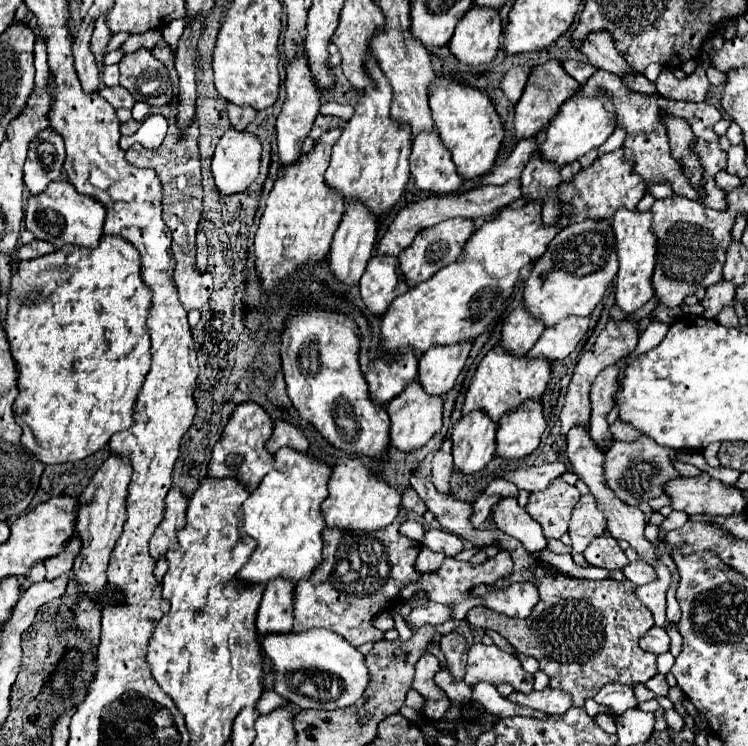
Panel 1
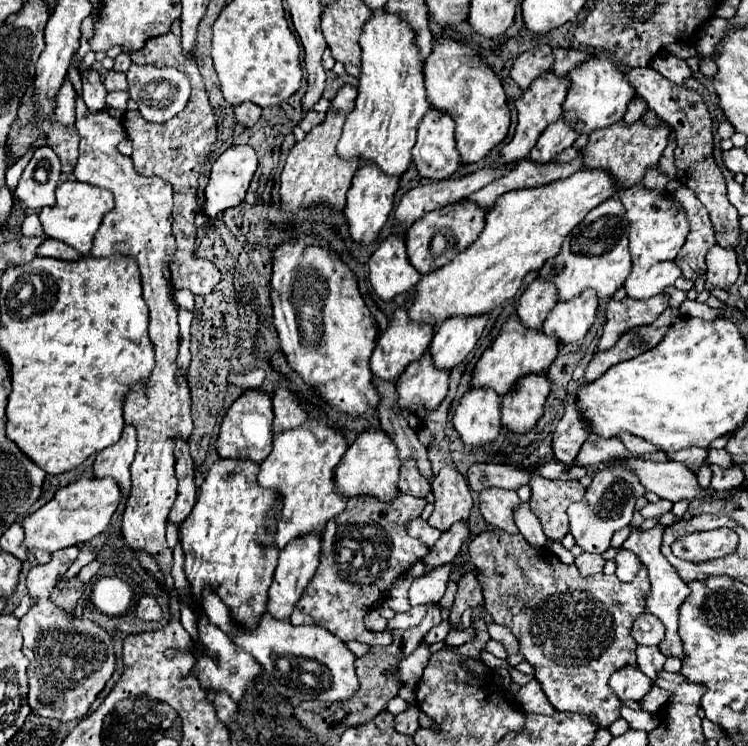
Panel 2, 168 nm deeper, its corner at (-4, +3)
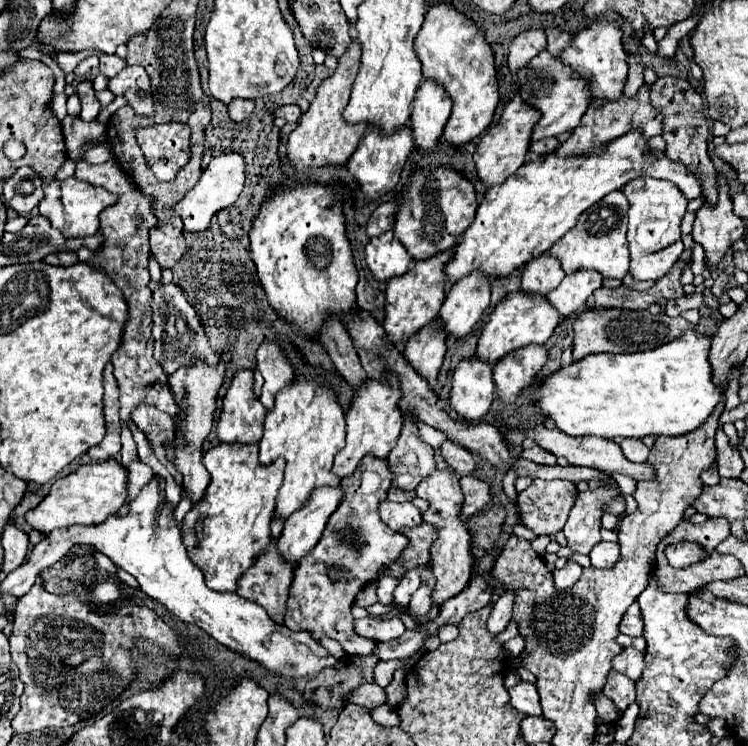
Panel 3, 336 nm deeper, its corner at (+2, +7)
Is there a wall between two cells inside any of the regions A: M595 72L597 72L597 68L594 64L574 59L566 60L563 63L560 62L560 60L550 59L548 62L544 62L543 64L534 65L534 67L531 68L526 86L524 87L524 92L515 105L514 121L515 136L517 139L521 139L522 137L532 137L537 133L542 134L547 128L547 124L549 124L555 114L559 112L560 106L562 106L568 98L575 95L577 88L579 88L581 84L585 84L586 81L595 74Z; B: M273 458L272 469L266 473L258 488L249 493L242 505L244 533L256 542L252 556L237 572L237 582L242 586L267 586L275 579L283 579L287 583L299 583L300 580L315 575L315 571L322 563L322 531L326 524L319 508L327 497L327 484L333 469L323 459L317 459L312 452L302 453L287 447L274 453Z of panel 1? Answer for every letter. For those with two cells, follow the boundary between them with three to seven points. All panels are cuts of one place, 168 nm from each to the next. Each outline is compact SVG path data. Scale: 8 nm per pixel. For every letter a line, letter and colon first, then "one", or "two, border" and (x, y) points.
A: two, border (562, 63), (561, 65), (580, 84)
B: one

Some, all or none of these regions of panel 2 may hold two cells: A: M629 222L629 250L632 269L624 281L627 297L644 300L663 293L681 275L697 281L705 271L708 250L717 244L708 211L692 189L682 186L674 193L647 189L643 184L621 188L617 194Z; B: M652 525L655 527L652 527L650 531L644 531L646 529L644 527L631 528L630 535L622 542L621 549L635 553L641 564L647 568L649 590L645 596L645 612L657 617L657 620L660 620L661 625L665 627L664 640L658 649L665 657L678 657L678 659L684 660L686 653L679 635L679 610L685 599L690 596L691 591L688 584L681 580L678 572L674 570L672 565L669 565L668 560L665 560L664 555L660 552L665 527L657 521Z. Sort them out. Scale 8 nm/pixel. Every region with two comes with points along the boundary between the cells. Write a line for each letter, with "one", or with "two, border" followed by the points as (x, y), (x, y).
A: two, border (671, 193), (671, 197), (685, 211), (689, 225), (689, 231), (673, 259), (682, 274)
B: one

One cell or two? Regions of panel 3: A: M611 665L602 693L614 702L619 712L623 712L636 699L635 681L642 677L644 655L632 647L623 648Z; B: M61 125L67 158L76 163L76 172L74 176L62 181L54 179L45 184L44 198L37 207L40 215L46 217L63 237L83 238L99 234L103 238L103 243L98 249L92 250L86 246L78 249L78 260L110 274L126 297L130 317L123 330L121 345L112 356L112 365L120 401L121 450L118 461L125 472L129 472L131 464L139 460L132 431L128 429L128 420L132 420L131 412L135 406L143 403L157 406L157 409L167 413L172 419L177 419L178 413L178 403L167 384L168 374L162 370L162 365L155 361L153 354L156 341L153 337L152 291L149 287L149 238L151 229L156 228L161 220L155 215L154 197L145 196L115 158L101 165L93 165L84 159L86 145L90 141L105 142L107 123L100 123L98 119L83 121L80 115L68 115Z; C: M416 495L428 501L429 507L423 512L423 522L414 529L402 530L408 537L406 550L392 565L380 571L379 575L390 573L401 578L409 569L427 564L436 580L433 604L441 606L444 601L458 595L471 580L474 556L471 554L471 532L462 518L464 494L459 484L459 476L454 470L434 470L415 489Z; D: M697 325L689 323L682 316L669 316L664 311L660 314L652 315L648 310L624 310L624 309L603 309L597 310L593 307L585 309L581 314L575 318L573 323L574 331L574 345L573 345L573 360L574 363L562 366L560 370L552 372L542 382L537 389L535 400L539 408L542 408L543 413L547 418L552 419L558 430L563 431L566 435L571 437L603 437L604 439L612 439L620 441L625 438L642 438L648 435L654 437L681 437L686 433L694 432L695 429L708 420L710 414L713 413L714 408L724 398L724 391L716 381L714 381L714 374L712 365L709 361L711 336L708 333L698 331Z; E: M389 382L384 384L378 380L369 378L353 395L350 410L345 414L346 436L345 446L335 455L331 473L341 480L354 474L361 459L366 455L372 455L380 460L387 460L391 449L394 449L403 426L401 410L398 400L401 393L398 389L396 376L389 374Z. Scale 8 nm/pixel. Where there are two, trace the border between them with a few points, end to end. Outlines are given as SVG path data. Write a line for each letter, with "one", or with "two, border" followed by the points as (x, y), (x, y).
A: two, border (612, 668), (625, 674), (634, 682)
B: two, border (73, 176), (92, 184), (103, 186), (117, 198), (98, 215), (97, 233)
C: two, border (423, 522), (429, 523), (436, 533), (428, 550), (429, 564)
D: two, border (695, 328), (687, 327), (672, 340), (654, 348), (623, 353), (598, 352), (574, 362)
E: one

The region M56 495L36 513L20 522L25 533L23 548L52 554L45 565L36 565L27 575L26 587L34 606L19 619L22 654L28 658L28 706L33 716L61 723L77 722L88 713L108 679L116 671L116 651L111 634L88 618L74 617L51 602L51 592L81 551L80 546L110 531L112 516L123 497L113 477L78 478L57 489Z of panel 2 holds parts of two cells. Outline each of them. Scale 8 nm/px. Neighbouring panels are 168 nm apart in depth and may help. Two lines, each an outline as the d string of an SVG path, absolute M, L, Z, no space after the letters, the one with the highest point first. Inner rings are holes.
M81 477L57 490L51 501L36 513L27 514L20 519L25 533L23 548L31 553L43 550L53 554L64 548L80 547L110 531L110 521L123 497L120 486L113 477Z
M81 548L55 551L45 565L36 565L27 575L26 587L34 606L19 619L23 636L22 654L28 658L28 706L33 716L61 723L77 722L88 713L108 679L116 671L116 651L111 634L88 618L74 617L51 602L51 592Z

